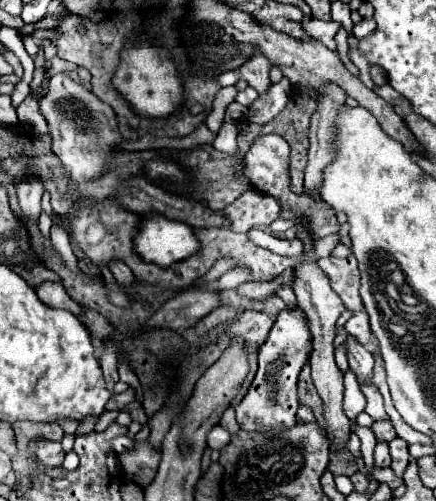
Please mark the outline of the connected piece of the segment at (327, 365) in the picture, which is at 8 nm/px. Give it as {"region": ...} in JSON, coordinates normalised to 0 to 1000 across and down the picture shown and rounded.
{"region":[[[695,521],[690,529],[677,529],[672,537],[681,537],[681,561],[672,561],[672,585],[681,593],[681,609],[690,609],[695,625],[704,629],[709,641],[709,661],[718,669],[718,701],[713,701],[713,752],[718,764],[741,796],[745,808],[745,836],[750,836],[750,852],[768,872],[768,888],[773,892],[791,892],[796,876],[800,876],[800,848],[805,840],[796,836],[791,820],[787,820],[787,745],[778,741],[778,733],[768,729],[768,713],[764,713],[764,677],[768,677],[768,645],[778,637],[778,629],[791,621],[787,601],[778,597],[778,589],[759,577],[750,549],[732,537],[727,521]]]}

